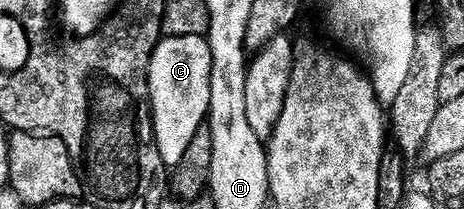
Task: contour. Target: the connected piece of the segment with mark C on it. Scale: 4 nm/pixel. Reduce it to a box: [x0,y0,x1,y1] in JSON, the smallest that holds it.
[148,35,212,169]

